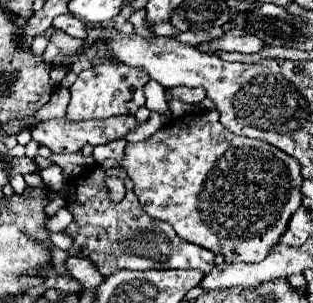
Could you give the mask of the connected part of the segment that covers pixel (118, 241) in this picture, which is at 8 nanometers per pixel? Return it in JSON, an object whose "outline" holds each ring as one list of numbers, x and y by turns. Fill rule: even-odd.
{"outline":[[99,165,85,169,87,173,79,175,75,185,75,199,69,207,73,221,63,231,73,239,69,255,79,255,89,259,99,273,109,275,121,269,201,269,203,273,209,273,213,267,213,253,207,249,201,249,199,245,193,245,189,241,183,241,177,237,173,227,165,221,149,217,143,209,137,197,131,193,131,179,127,177,127,171,121,167,103,169],[113,175,125,181,127,195,121,203,113,203,109,197,105,197,105,179]]}

